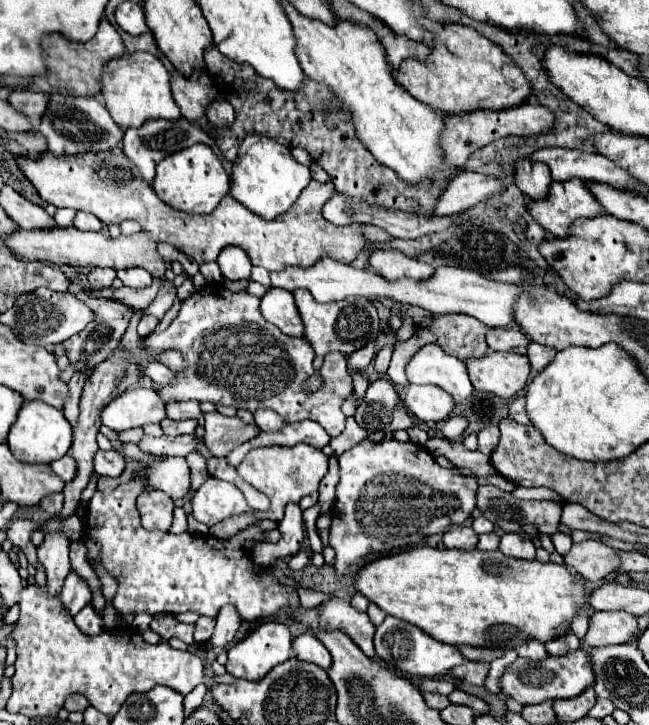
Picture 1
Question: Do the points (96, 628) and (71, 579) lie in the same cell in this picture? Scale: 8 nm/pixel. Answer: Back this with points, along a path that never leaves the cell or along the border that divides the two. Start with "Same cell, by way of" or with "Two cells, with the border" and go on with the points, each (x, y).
Two cells, with the border (73, 617), (76, 616), (78, 612), (81, 612), (84, 606), (87, 606), (90, 603)

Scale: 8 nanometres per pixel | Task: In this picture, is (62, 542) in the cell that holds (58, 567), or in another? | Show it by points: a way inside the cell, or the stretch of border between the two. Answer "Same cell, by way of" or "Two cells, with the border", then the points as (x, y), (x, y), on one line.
Same cell, by way of (62, 556)

